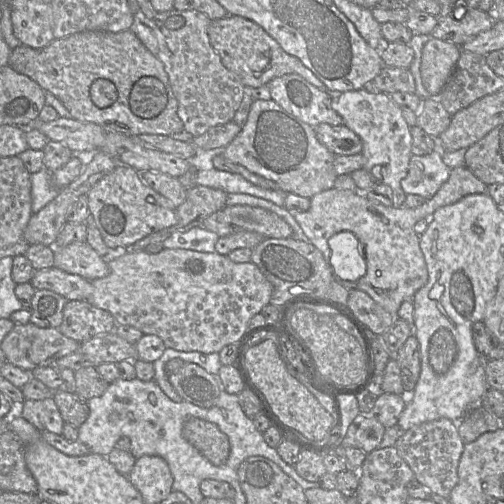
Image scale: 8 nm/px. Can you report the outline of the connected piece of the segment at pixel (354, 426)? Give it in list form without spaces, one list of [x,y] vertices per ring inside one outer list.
[[[359,413],[348,427],[341,445],[359,448],[365,453],[377,449],[386,428],[371,413]]]

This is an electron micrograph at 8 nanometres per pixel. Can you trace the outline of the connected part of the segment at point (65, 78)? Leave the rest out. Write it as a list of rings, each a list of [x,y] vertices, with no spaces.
[[[130,30],[118,33],[79,32],[65,38],[54,39],[40,49],[20,45],[10,52],[8,66],[34,81],[44,92],[54,95],[69,111],[72,119],[95,123],[105,130],[130,136],[141,134],[171,136],[184,130],[178,116],[178,101],[163,63]]]

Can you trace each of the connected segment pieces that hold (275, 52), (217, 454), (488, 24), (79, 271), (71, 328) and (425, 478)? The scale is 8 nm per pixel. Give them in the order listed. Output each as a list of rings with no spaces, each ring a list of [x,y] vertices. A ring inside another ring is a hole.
[[[227,15],[221,19],[211,20],[208,36],[211,46],[220,56],[223,65],[245,87],[259,88],[267,85],[276,77],[285,74],[298,74],[321,91],[328,92],[331,95],[318,77],[304,66],[297,57],[286,53],[261,26],[247,18]]]
[[[191,417],[182,429],[183,437],[212,464],[225,464],[230,454],[228,437],[213,423]]]
[[[478,8],[467,9],[464,16],[457,20],[448,16],[436,16],[437,25],[431,32],[431,37],[461,46],[476,37],[481,32],[492,28],[495,21]]]
[[[86,242],[54,247],[54,267],[89,281],[104,278],[109,274],[107,259],[100,256]]]
[[[70,300],[64,306],[63,320],[58,330],[81,344],[95,336],[113,332],[116,326],[109,312],[86,300]]]
[[[446,418],[424,422],[404,431],[395,443],[399,456],[410,467],[415,480],[444,498],[449,498],[458,482],[458,464],[464,449],[457,422]]]

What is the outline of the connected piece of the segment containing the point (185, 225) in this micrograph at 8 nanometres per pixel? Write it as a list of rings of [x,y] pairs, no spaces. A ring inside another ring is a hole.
[[[199,185],[187,189],[184,202],[176,207],[177,223],[148,235],[150,243],[162,243],[173,233],[201,226],[206,217],[226,206],[228,193],[223,190]]]

